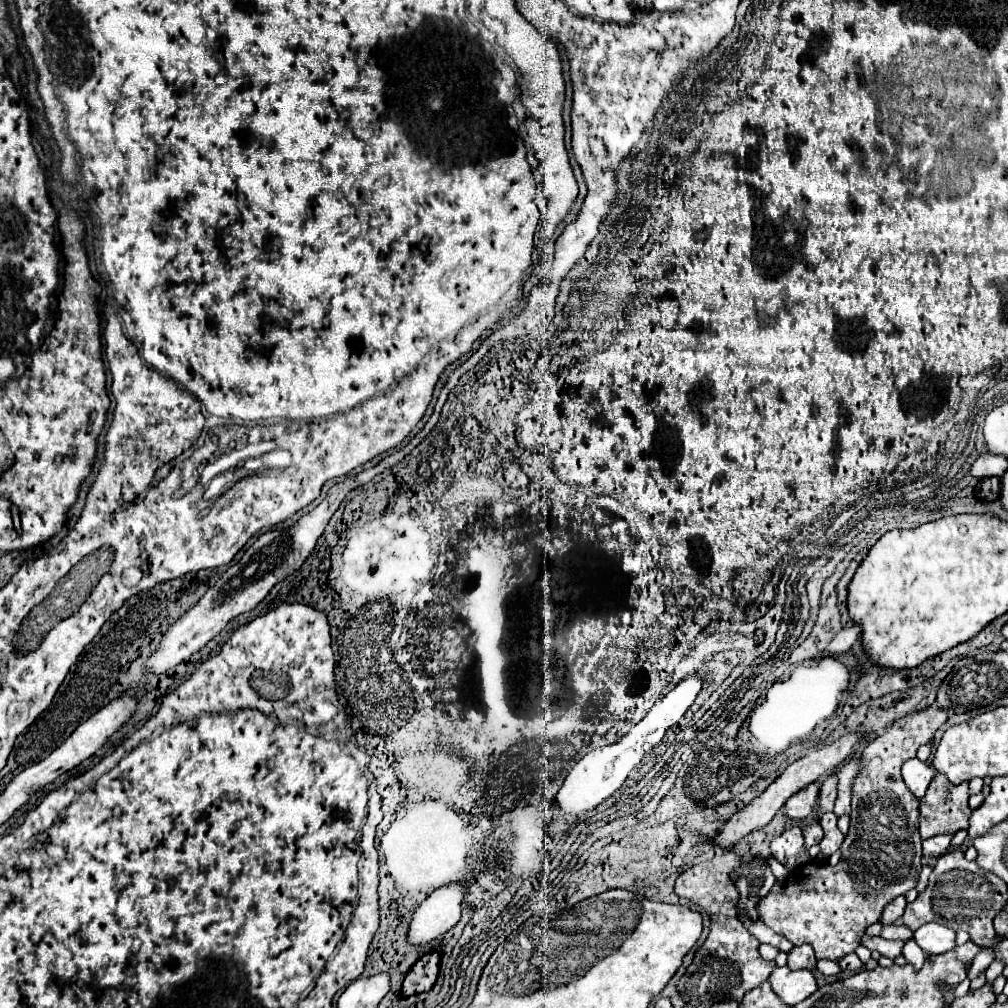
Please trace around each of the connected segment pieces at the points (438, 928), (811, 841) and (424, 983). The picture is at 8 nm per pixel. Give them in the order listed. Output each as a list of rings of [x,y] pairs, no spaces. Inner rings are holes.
[[[453,883],[433,891],[415,911],[407,941],[413,947],[439,939],[461,919],[465,883]]]
[[[815,821],[815,823],[807,825],[807,827],[803,827],[803,835],[805,835],[805,849],[809,849],[811,845],[817,845],[823,839],[823,829]]]
[[[431,951],[427,955],[423,955],[407,973],[405,981],[403,981],[403,995],[415,995],[415,993],[423,993],[429,991],[439,975],[439,959],[441,959],[441,951]]]

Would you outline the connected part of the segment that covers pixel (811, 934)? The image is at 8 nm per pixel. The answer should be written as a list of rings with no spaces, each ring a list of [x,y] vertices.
[[[927,707],[913,715],[907,715],[895,721],[885,735],[875,737],[863,749],[859,775],[853,781],[853,811],[851,811],[851,827],[841,845],[841,861],[834,867],[818,869],[816,860],[799,865],[785,879],[781,893],[769,893],[761,905],[761,921],[773,929],[775,933],[789,939],[793,945],[809,943],[815,951],[817,959],[833,959],[839,961],[845,955],[853,953],[861,945],[861,937],[865,929],[881,919],[883,907],[893,901],[897,895],[905,895],[909,889],[917,885],[917,877],[921,871],[921,837],[917,831],[919,819],[919,801],[909,793],[901,777],[901,765],[915,757],[917,749],[933,739],[937,729],[947,721],[947,711],[939,707]]]

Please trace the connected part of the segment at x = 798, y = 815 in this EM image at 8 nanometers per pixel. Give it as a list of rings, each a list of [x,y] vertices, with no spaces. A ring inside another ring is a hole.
[[[811,783],[811,785],[807,785],[805,789],[801,789],[799,793],[795,793],[795,795],[785,803],[785,807],[783,807],[785,815],[787,815],[789,819],[797,819],[797,821],[807,819],[807,817],[813,813],[815,805],[817,805],[819,787],[821,787],[821,783]]]

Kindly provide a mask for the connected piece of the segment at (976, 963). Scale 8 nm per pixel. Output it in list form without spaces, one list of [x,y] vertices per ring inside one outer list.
[[[993,943],[991,947],[981,947],[981,951],[979,951],[979,953],[977,953],[977,957],[973,959],[973,965],[971,965],[969,973],[967,973],[967,977],[969,977],[969,979],[975,979],[981,971],[985,971],[985,969],[993,963],[993,959],[995,959],[993,949],[995,949],[995,943]]]

